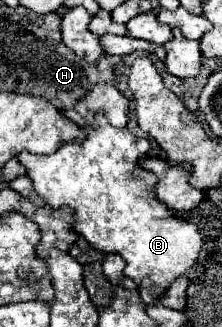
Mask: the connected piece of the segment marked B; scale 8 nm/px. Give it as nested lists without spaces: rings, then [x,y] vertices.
[[[95,113],[93,123],[87,123],[81,129],[87,135],[81,143],[68,142],[53,155],[19,153],[17,161],[25,167],[27,177],[33,181],[33,189],[45,199],[45,203],[49,203],[53,209],[65,205],[71,207],[75,233],[85,237],[99,251],[119,253],[127,263],[123,273],[137,283],[143,303],[155,303],[167,289],[167,285],[171,285],[197,261],[197,255],[203,245],[201,235],[193,223],[181,221],[163,203],[155,201],[155,177],[147,171],[139,171],[137,167],[137,161],[149,151],[149,139],[135,137],[127,129],[117,129],[109,125],[105,115],[101,113]]]

